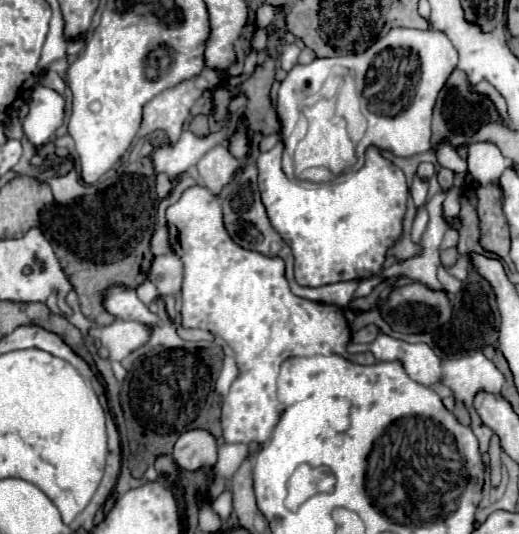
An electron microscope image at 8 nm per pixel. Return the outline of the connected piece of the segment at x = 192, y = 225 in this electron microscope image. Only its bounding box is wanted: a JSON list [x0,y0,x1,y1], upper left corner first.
[167,185,373,443]

